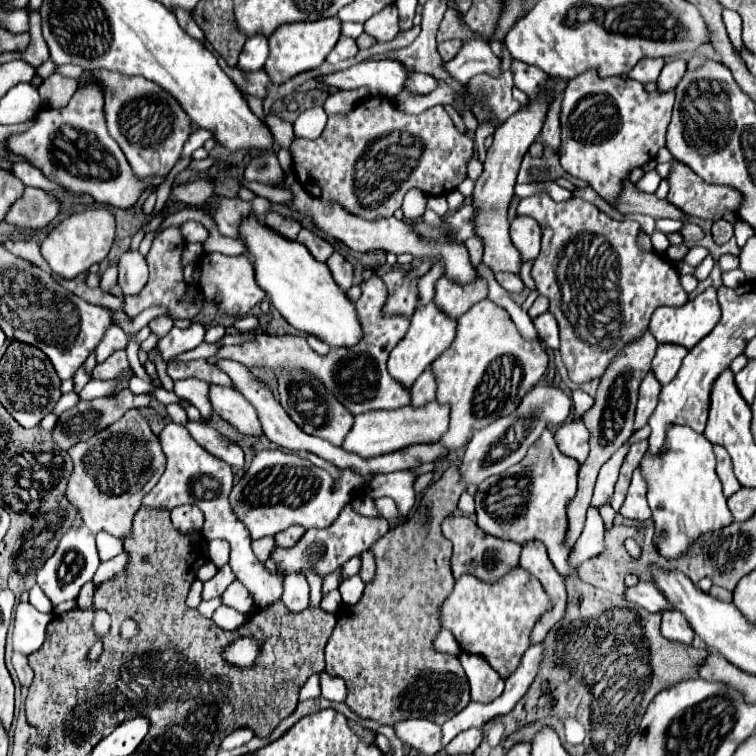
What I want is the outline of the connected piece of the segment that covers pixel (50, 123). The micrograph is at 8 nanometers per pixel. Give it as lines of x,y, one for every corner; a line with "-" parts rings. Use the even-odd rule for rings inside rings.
86,82
66,108
50,110
44,108
38,114
38,120
20,134
8,138
8,152
24,158
28,164
38,168
48,180
56,182
72,194
88,194
98,204
110,204
114,208
128,210
132,208
144,190
158,188
164,178
138,178
130,164
126,162
120,146
110,138
104,120
104,96
92,84

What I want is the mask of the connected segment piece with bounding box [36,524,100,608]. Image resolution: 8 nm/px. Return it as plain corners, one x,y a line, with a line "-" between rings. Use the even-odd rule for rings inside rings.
72,526
58,542
56,552
46,560
46,564
36,572
36,582
44,590
44,594
50,598
52,608
56,608
60,602
74,600
80,592
80,588
92,580
96,568
98,568
98,550
94,546
94,534
88,530
88,526

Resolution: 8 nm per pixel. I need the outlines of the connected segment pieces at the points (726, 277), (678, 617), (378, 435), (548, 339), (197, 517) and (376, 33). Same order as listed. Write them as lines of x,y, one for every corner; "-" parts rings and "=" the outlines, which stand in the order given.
738,268
738,270
732,270
732,272
724,272
722,274
722,280
728,288
738,288
740,286
740,280
744,278
744,272
=
678,610
662,612
662,636
682,644
692,644
694,630
=
436,400
424,406
404,406
398,410
382,410
382,412
364,412
358,414
346,442
342,444
344,450
360,454
362,458
374,458
380,454
390,454
394,450
402,450
412,444
428,444
440,442
444,432
448,430
448,416
450,406
440,406
=
546,312
540,314
538,318
534,318
534,326
538,332
538,338
552,350
558,350
560,347
559,327
556,324
556,318
=
178,506
170,514
172,514
172,524
182,532
200,530
204,524
204,514
196,506
=
394,4
382,8
378,14
374,14
370,20
366,20
366,32
374,36
376,40
392,40
400,28
398,28
398,10

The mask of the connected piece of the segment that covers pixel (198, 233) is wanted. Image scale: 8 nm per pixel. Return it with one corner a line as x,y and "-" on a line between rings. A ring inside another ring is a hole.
184,222
182,224
182,236
186,238
186,242
200,242
204,244
208,238
208,230
198,224
198,222

